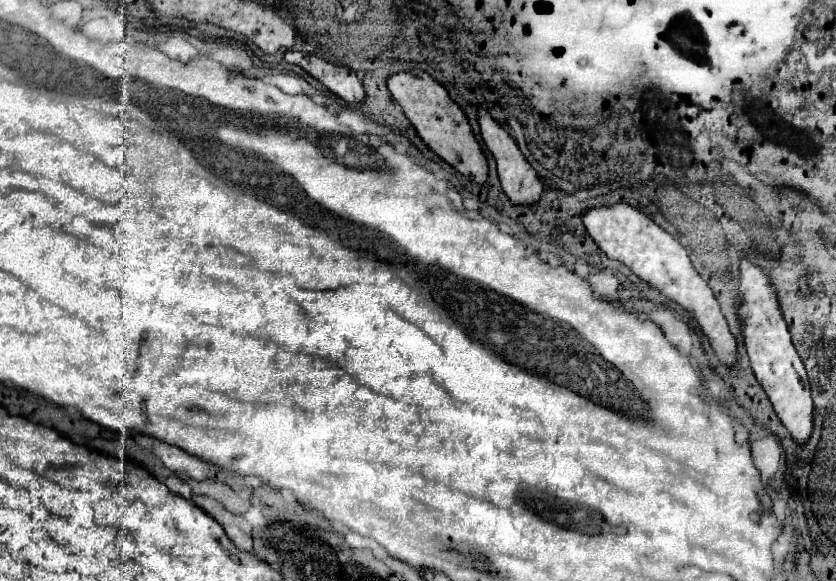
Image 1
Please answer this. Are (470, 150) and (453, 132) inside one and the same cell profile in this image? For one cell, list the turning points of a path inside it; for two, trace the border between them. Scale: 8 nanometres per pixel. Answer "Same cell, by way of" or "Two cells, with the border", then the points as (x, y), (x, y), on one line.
Same cell, by way of (463, 140)

